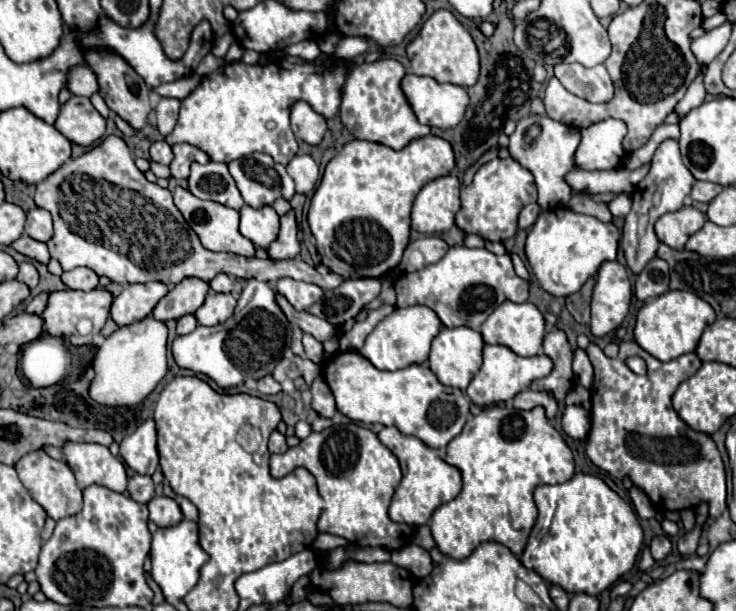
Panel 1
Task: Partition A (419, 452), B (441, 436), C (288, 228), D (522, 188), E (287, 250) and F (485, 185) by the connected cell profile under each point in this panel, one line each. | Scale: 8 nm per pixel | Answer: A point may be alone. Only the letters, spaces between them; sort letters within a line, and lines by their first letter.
A
B
C E
D F

